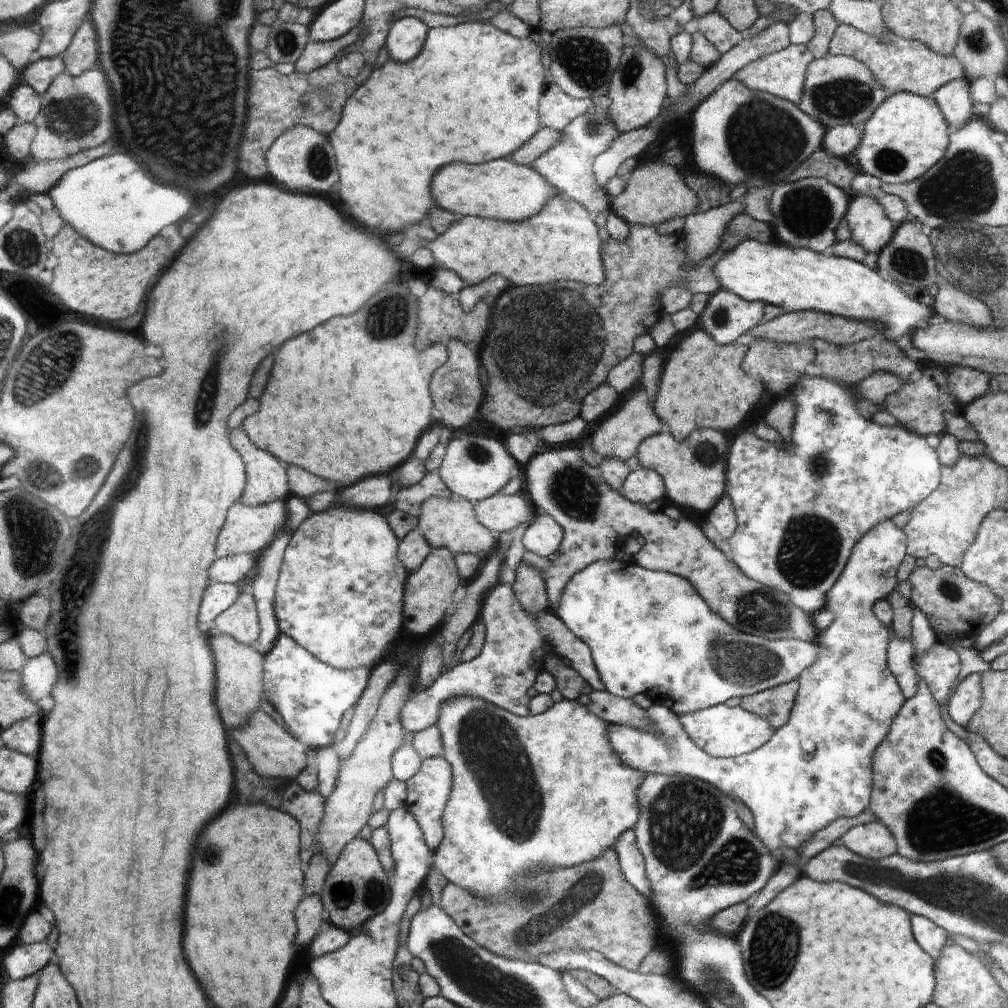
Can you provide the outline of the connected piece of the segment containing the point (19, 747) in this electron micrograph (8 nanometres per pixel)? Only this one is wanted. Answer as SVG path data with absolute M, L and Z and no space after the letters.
M22 720L4 732L4 740L12 750L36 756L42 748L42 728L32 720Z

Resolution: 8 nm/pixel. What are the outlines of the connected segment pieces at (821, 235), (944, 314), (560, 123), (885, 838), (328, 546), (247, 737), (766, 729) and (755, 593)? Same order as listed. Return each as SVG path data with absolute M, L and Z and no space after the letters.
M806 178L798 182L781 183L773 187L773 194L768 197L768 210L774 216L771 221L774 224L774 234L778 236L778 242L792 246L792 248L808 248L822 254L830 252L833 244L837 243L836 227L845 218L851 197L844 190L840 190L834 184L828 184L824 178Z
M942 280L942 284L936 283L939 290L933 307L941 319L974 328L996 327L995 316L980 299L964 292L964 289L956 288L954 284L946 284L946 280Z
M554 82L546 88L546 94L541 96L539 103L540 127L555 131L564 130L576 116L602 104L593 99L571 98Z
M878 820L853 826L841 839L846 848L870 860L882 860L898 852L893 833Z
M336 506L332 510L326 510L322 514L312 514L310 520L306 520L306 524L302 524L302 528L298 527L298 532L294 532L294 540L290 540L290 548L286 547L286 560L282 559L282 580L278 580L276 587L276 614L278 614L278 624L280 632L298 640L298 644L302 644L302 648L306 648L308 652L314 652L314 656L318 656L318 660L330 664L334 668L358 668L358 666L366 666L372 668L378 660L384 658L386 650L390 648L390 644L396 642L398 632L402 628L404 613L402 612L402 600L405 600L404 582L408 582L406 570L402 564L400 554L396 554L398 540L393 532L392 526L386 520L385 516L379 510L352 510L352 508L344 508L344 506Z
M264 710L258 712L258 720L254 720L252 728L234 730L234 738L244 748L247 759L252 768L260 776L266 778L284 778L286 782L296 781L296 777L306 768L306 748L290 736L290 732L278 724L272 716L268 716Z
M726 703L698 710L694 714L685 714L680 718L682 725L685 726L685 732L693 738L694 744L698 744L714 757L736 758L736 756L750 754L768 743L777 730L766 718L746 712L741 706L728 707Z
M548 447L542 454L534 454L530 458L522 475L525 491L531 497L534 509L549 514L564 533L560 548L543 571L551 610L558 606L560 594L574 572L582 570L590 562L612 558L632 532L639 532L646 544L640 549L638 564L688 579L710 608L722 614L722 618L738 628L738 632L764 639L786 636L798 640L810 640L810 636L814 638L816 632L810 626L806 612L792 606L786 596L746 578L736 564L704 535L700 526L681 516L678 520L675 513L661 509L650 511L644 504L628 500L622 492L610 488L606 482L600 482L600 472L596 467L589 466L581 455L578 448Z

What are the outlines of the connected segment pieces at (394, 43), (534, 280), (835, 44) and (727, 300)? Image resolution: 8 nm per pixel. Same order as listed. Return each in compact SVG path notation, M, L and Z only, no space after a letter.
M403 17L389 26L386 50L394 62L408 62L416 58L424 46L429 28L416 17Z
M565 195L550 198L550 208L542 208L534 220L498 222L464 216L444 234L428 243L437 266L452 270L472 286L492 274L504 276L512 286L542 286L552 282L580 282L602 285L604 268L600 258L598 228L586 208Z
M839 23L829 44L828 55L842 54L863 62L873 72L874 78L892 93L898 90L923 97L932 96L938 88L952 80L966 77L964 65L956 56L937 54L924 42L906 40L890 32L888 40L882 42L877 37L862 32L853 25Z
M718 290L710 295L704 312L698 317L698 324L704 332L714 336L718 344L730 344L730 342L741 341L742 336L748 334L762 323L765 318L765 303L758 301L747 301L736 296L733 292Z

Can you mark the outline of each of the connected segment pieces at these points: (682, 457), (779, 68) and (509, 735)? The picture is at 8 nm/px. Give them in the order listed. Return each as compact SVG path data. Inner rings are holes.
M704 428L682 444L674 442L668 432L650 436L638 446L637 457L642 468L654 470L664 478L666 500L674 502L676 508L692 508L704 514L712 510L726 492L728 440L722 432Z
M790 43L784 50L764 54L756 60L752 60L746 67L737 71L733 76L734 80L742 82L746 88L758 92L768 92L782 100L788 100L795 105L800 104L802 92L804 91L805 76L808 74L809 64L814 60L813 53L805 45Z
M454 696L446 704L440 706L436 728L440 729L442 735L442 744L444 752L442 758L454 764L454 772L458 772L458 780L454 780L454 796L450 796L448 807L445 809L445 816L442 816L442 824L445 827L445 838L441 846L435 850L435 867L442 872L449 883L456 884L470 892L474 898L486 902L486 904L502 904L510 896L510 886L512 882L528 872L534 870L540 864L550 864L550 866L576 866L588 860L594 860L604 854L606 848L610 848L622 832L630 830L636 822L638 816L641 816L640 800L636 796L638 786L642 783L644 772L634 770L626 766L620 756L613 752L610 746L607 723L602 718L594 716L589 708L572 699L563 699L560 702L553 703L553 706L537 715L519 717L508 712L490 702L484 702L474 696Z

